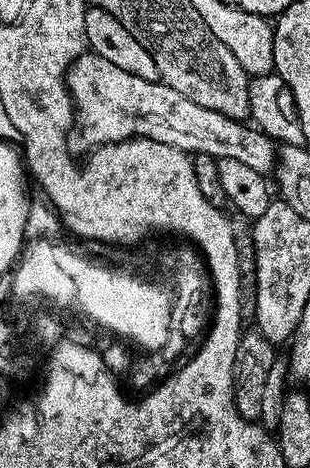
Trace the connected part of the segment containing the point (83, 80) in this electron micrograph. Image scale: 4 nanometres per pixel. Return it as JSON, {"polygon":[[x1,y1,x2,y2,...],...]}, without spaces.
{"polygon":[[92,51,80,53,68,67,65,85,69,89,69,98,73,101,76,128,78,130,81,128,81,133,90,141,90,146,113,145,117,141,127,141,131,137,146,137,155,143,167,143,167,147,182,149,184,153,190,155,202,153,216,158,236,159,237,162,244,163,263,174,268,174,278,159,278,150,273,139,260,129,232,121,227,115,219,115,219,111,199,107,199,103,195,103,187,95,179,95,179,91,167,87,160,80,139,79,139,75,131,75,115,67,115,63,103,59,103,55,98,53]]}

